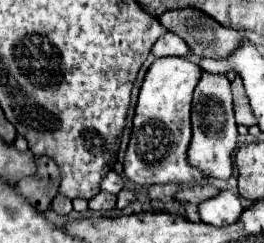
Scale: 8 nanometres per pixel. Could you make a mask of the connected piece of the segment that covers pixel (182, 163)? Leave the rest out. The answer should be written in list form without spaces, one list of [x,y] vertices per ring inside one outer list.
[[[162,57],[152,63],[140,87],[132,137],[124,157],[124,173],[130,181],[138,185],[154,185],[200,183],[204,179],[204,175],[186,159],[186,149],[192,137],[190,103],[200,77],[202,69],[190,63],[186,57]]]

